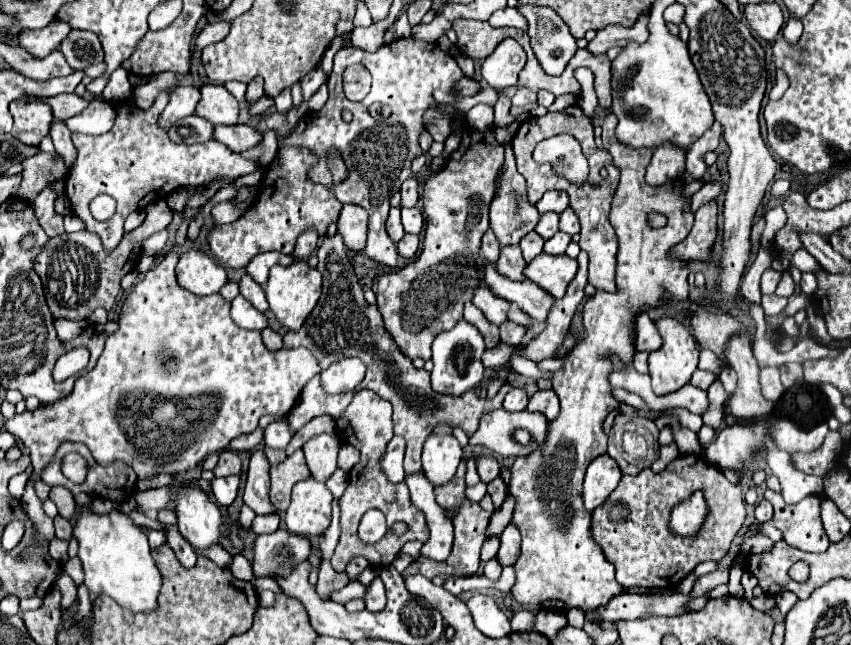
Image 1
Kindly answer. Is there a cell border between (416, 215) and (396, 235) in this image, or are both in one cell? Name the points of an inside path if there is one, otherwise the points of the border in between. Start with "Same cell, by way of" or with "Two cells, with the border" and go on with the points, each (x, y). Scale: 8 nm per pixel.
Two cells, with the border (400, 209), (403, 228), (405, 229), (406, 233)

